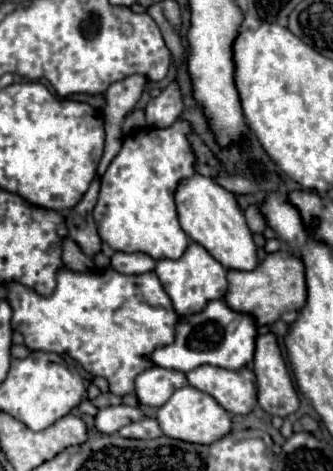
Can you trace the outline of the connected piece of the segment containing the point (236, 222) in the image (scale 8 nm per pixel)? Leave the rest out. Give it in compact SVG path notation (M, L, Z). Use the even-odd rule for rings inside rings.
M194 174L178 184L174 200L176 210L180 206L180 226L194 242L202 244L228 270L254 270L254 266L258 264L256 246L232 192L218 186L212 178Z

